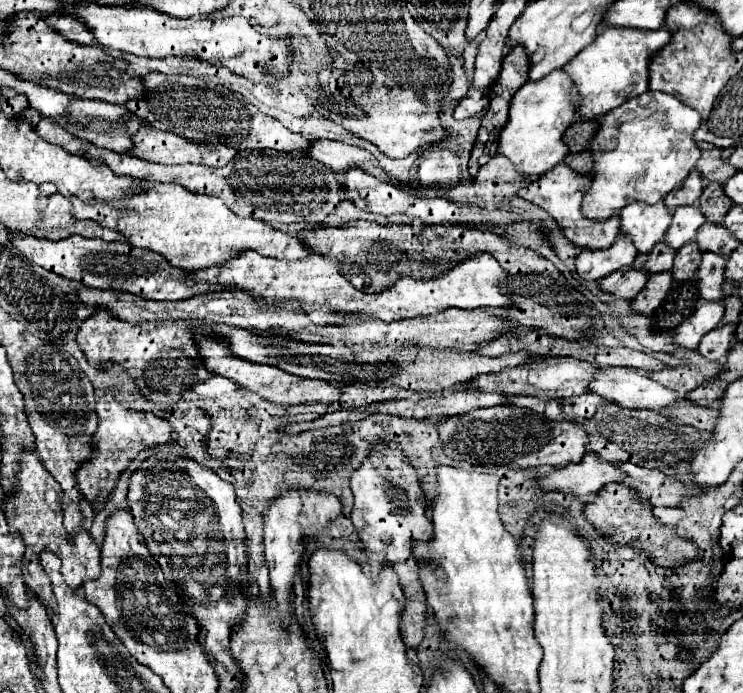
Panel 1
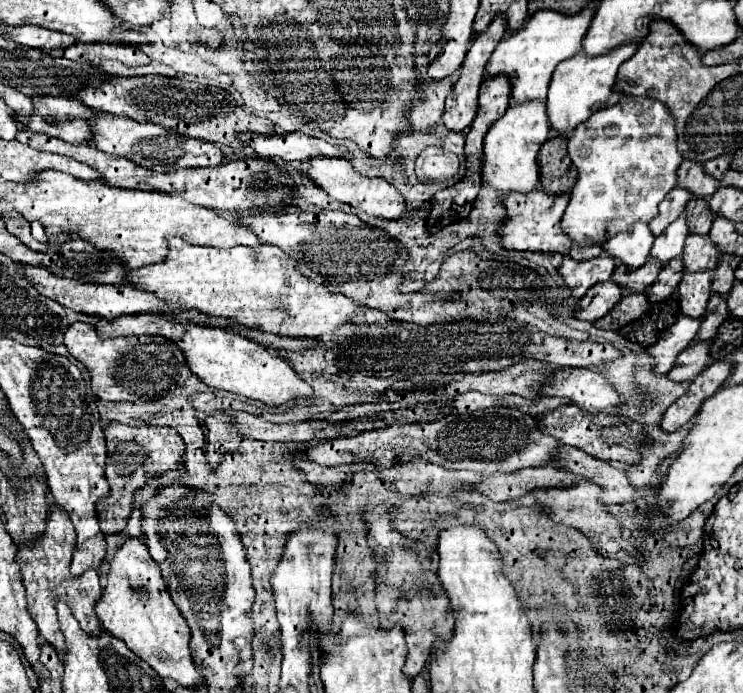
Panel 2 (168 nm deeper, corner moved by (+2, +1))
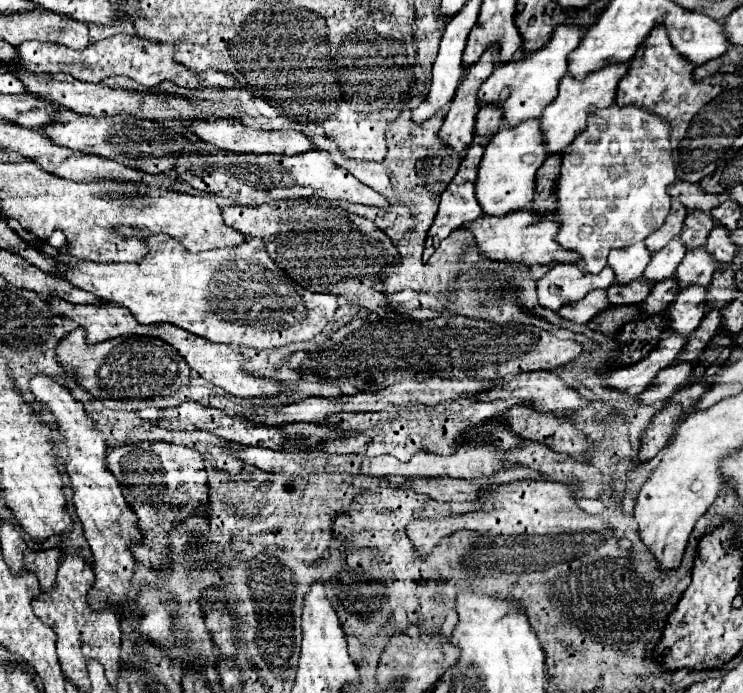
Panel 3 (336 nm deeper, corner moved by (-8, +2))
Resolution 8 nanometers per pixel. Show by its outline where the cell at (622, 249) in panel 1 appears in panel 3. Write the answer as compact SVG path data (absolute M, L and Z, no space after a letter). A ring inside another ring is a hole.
M556 264L546 276L538 280L538 302L546 308L560 310L568 302L584 298L596 288L614 284L612 268L606 266L598 274L584 272L578 264Z

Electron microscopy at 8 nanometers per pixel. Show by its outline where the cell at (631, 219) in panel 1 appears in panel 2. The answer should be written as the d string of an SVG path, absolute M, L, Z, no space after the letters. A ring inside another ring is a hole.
M634 223L626 233L618 233L608 239L602 249L606 255L618 259L628 269L638 269L648 261L650 247L654 243L654 235L650 233L646 223Z

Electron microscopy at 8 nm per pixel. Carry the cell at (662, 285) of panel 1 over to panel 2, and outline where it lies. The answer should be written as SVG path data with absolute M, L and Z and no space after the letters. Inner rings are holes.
M630 293L626 297L622 297L618 301L618 305L614 305L614 309L610 309L610 313L606 313L602 319L596 319L594 325L598 329L606 329L606 331L616 331L620 327L624 327L626 323L642 317L642 313L648 309L648 299L644 293Z

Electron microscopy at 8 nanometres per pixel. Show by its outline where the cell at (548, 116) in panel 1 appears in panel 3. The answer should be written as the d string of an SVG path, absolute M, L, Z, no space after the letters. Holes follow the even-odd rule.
M538 118L524 120L514 128L498 130L486 146L476 178L476 198L484 214L504 216L508 212L528 208L536 190L536 170L542 166L546 156L548 154Z

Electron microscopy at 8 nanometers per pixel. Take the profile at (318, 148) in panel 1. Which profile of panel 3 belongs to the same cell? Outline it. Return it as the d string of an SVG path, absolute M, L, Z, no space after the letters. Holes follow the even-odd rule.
M196 120L190 126L190 132L194 132L198 138L214 144L220 150L230 150L230 152L252 152L252 154L284 154L284 156L296 156L300 152L308 152L314 148L314 142L296 130L282 130L282 132L264 132L264 130L252 130L244 128L242 122L238 120Z

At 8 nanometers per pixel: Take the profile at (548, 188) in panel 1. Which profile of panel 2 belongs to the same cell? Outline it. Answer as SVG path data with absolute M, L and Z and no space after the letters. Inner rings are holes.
M534 189L526 195L522 193L510 193L504 201L506 207L506 219L502 227L498 229L500 245L502 249L508 251L542 251L542 253L560 253L560 255L570 255L576 261L586 261L600 257L602 247L600 245L588 245L580 247L574 241L570 241L562 229L560 229L560 219L564 215L564 209L568 205L568 195L548 195L542 189Z

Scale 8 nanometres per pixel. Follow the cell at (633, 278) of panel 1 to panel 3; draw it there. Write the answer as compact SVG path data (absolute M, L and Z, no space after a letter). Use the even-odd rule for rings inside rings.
M596 290L590 292L588 296L584 296L578 302L570 302L566 306L562 306L558 310L558 314L570 322L578 322L578 324L586 324L590 318L594 318L596 314L600 314L602 310L610 308L608 304L608 294L606 290Z

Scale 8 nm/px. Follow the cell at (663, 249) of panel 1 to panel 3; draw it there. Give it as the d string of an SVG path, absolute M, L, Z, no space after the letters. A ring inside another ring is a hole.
M634 280L628 284L612 284L608 288L608 300L614 306L620 304L642 304L650 294L652 284L648 280Z

